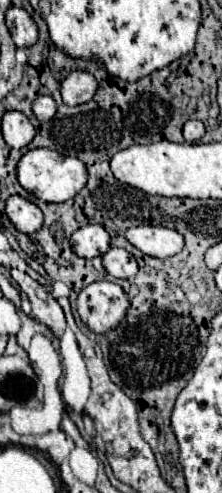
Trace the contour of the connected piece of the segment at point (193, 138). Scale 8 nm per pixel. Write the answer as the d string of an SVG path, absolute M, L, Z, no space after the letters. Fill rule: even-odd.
M188 120L184 124L186 142L198 142L202 136L204 136L204 124L200 120Z

